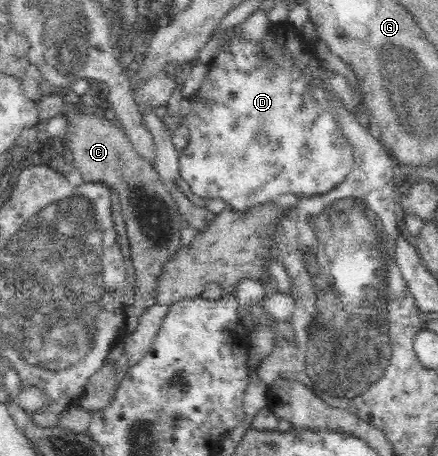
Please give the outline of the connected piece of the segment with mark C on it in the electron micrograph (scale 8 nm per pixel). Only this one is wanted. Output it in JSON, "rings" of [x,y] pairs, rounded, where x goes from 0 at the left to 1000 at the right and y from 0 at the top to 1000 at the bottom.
{"rings":[[[231,248],[215,254],[194,250],[160,250],[162,272],[153,281],[144,309],[153,314],[162,338],[167,338],[169,362],[183,382],[183,397],[228,399],[253,423],[265,423],[272,439],[272,467],[285,491],[290,529],[295,535],[299,577],[306,590],[306,658],[301,671],[290,669],[285,682],[285,704],[281,719],[292,730],[304,730],[315,719],[315,706],[324,689],[354,667],[352,625],[358,601],[368,594],[370,581],[388,559],[402,553],[413,526],[413,487],[418,480],[411,450],[386,419],[386,410],[370,397],[370,388],[354,373],[349,355],[329,344],[311,322],[306,311],[292,300],[288,285],[265,279],[256,270],[256,254]]]}

